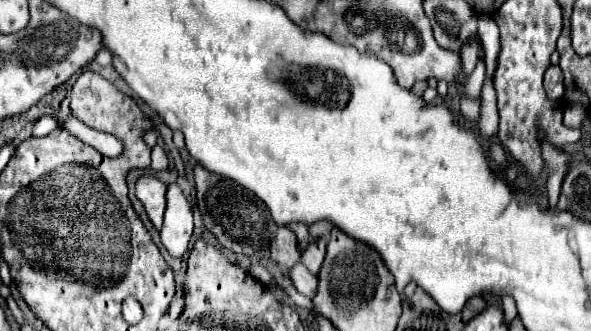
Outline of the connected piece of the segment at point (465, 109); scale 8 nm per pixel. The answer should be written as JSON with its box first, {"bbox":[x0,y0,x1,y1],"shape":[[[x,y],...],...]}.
{"bbox":[460,96,480,120],"shape":[[[462,96],[460,110],[462,110],[462,116],[466,116],[468,120],[478,120],[476,116],[480,114],[480,100],[468,100]]]}

